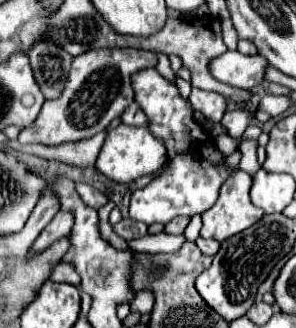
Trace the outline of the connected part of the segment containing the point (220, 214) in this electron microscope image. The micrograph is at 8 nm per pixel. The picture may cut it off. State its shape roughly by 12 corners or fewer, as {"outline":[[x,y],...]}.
{"outline":[[236,170],[202,214],[202,238],[218,242],[264,212],[250,202],[252,176]]}

